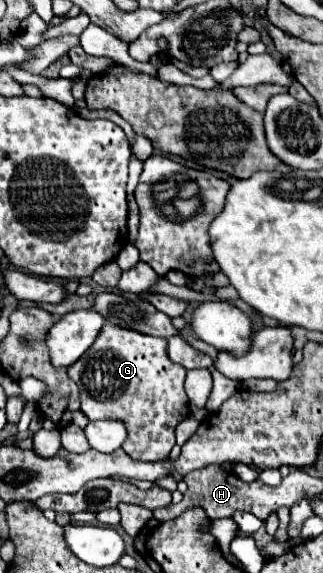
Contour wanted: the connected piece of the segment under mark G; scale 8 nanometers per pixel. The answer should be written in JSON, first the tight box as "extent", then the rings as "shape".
{"extent":[68,322,190,462],"shape":[[[106,322],[92,350],[68,368],[68,376],[80,388],[82,414],[88,420],[116,418],[124,422],[128,438],[122,450],[142,462],[166,460],[174,440],[174,428],[188,418],[190,402],[184,390],[186,370],[168,358],[168,340],[152,338]]]}

